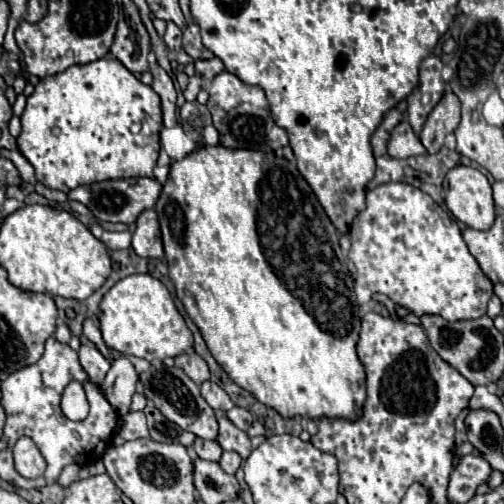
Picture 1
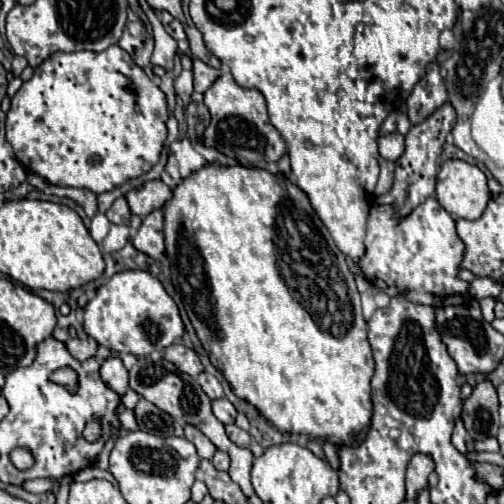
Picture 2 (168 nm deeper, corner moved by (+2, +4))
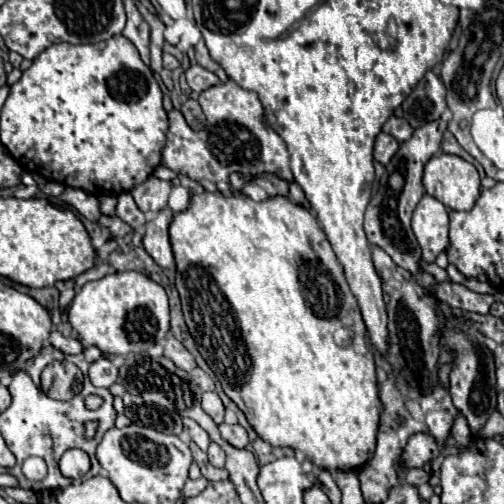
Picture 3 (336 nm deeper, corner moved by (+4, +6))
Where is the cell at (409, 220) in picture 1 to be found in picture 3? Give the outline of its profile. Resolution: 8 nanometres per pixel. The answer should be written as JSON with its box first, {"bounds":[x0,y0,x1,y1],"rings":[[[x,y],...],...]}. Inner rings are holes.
{"bounds":[412,194,450,262],"rings":[[[424,194],[412,216],[412,230],[422,248],[422,262],[436,262],[438,254],[450,248],[448,208],[434,196]]]}

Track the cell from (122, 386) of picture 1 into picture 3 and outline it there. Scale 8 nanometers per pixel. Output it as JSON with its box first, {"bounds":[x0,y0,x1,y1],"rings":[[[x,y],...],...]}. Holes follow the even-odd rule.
{"bounds":[88,358,118,388],"rings":[[[100,358],[100,360],[92,362],[88,376],[90,376],[94,386],[110,388],[116,382],[116,378],[118,378],[118,368],[108,358]]]}

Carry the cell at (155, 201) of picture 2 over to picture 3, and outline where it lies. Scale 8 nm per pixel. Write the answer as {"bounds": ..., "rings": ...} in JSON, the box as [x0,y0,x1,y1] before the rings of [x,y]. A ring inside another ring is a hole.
{"bounds":[130,176,170,212],"rings":[[[150,176],[146,182],[134,186],[130,190],[136,206],[142,212],[158,212],[160,208],[166,206],[168,196],[170,196],[170,182],[158,180],[156,176]]]}

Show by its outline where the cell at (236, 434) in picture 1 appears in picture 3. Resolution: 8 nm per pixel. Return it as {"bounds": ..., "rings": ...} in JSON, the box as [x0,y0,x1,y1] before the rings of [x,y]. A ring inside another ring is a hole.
{"bounds":[218,424,248,448],"rings":[[[220,424],[218,428],[220,428],[220,434],[222,434],[222,438],[224,438],[226,442],[230,442],[230,444],[236,446],[236,448],[246,448],[246,444],[248,444],[248,434],[246,434],[246,430],[244,430],[240,424],[236,424],[236,426]]]}

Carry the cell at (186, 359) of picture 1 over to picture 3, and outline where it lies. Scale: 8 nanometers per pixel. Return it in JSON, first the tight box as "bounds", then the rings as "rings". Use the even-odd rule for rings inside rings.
{"bounds":[164,336,196,372],"rings":[[[168,336],[168,342],[164,346],[164,356],[168,356],[178,368],[182,368],[186,372],[192,372],[196,368],[194,356],[174,336]]]}

